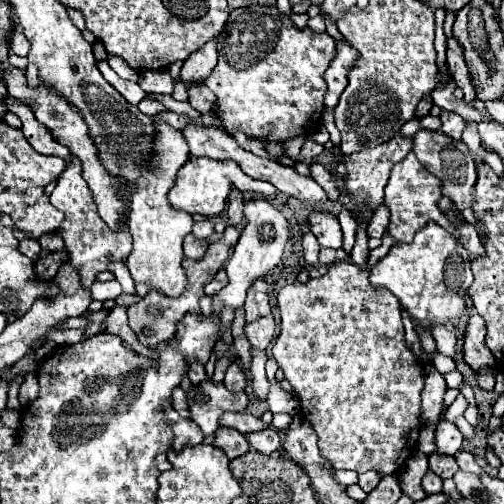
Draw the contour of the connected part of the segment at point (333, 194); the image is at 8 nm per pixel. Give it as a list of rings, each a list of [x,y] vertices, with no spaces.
[[[319,163],[311,164],[311,177],[319,183],[330,200],[336,200],[341,194],[333,176]]]

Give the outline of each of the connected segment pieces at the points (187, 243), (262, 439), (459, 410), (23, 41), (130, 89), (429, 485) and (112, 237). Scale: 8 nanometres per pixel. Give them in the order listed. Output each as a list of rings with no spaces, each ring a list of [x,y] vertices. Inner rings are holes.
[[[187,235],[183,241],[183,249],[185,249],[185,257],[189,259],[203,259],[205,251],[207,251],[207,241],[205,239],[195,239],[193,235]]]
[[[267,427],[267,429],[261,429],[261,433],[247,433],[245,435],[247,437],[247,441],[249,441],[249,445],[255,449],[255,451],[259,451],[259,453],[273,453],[273,451],[277,451],[279,449],[279,435],[277,435],[277,431],[273,429],[273,427]]]
[[[459,393],[457,399],[451,403],[451,407],[445,411],[445,419],[455,421],[457,417],[461,417],[461,415],[465,413],[465,409],[467,409],[467,401],[465,401],[465,397]]]
[[[15,29],[15,33],[13,33],[13,39],[11,39],[11,51],[15,53],[15,55],[19,55],[19,57],[27,57],[27,53],[30,50],[30,43],[19,31],[19,29]]]
[[[97,61],[97,69],[101,71],[101,75],[129,101],[129,103],[133,103],[133,105],[137,105],[141,99],[145,99],[145,91],[137,85],[137,83],[133,83],[133,81],[125,81],[125,79],[121,79],[111,67],[109,67],[109,63],[107,61]]]
[[[429,469],[429,471],[423,475],[421,485],[423,485],[423,491],[425,491],[427,495],[431,495],[431,493],[439,493],[439,491],[441,491],[443,481],[441,481],[439,475],[435,475],[435,473]]]
[[[71,155],[71,163],[57,179],[57,187],[53,189],[49,199],[51,199],[51,205],[55,205],[57,209],[61,209],[65,213],[65,221],[59,227],[59,235],[63,237],[65,247],[71,253],[71,265],[79,273],[81,287],[91,287],[97,281],[97,273],[105,271],[109,267],[109,263],[127,259],[127,255],[131,253],[131,245],[133,245],[131,233],[127,231],[127,221],[121,219],[117,231],[109,229],[103,223],[103,219],[97,213],[93,193],[91,193],[87,181],[83,179],[81,159],[77,155]]]

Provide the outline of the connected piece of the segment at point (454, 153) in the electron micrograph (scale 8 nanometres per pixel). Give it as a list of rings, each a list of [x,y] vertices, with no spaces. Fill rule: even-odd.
[[[419,129],[413,135],[413,153],[429,173],[437,175],[443,181],[443,193],[447,193],[445,197],[457,203],[459,211],[469,209],[475,203],[471,195],[471,189],[475,185],[475,161],[463,141],[451,141],[451,137],[447,137],[443,131]]]

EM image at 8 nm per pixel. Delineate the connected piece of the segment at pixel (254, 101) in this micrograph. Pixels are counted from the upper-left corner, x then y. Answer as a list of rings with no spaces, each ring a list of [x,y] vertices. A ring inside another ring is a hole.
[[[253,5],[253,7],[247,7],[247,9],[233,9],[233,11],[231,11],[231,15],[229,15],[229,19],[227,19],[227,25],[223,27],[223,33],[219,33],[219,37],[217,37],[217,45],[219,45],[219,63],[217,63],[217,67],[213,69],[211,77],[207,79],[207,87],[209,87],[209,89],[215,93],[215,97],[217,97],[217,111],[215,111],[215,115],[219,117],[219,121],[221,121],[221,125],[225,127],[227,133],[237,133],[237,131],[241,131],[241,133],[245,133],[245,135],[251,137],[251,139],[259,139],[259,141],[279,141],[279,143],[283,143],[283,141],[287,141],[287,139],[307,135],[307,133],[317,125],[317,121],[321,119],[321,111],[323,111],[323,107],[325,107],[325,105],[323,105],[323,97],[325,97],[325,93],[327,93],[327,83],[323,81],[323,73],[325,73],[325,69],[329,67],[329,63],[331,63],[331,59],[333,59],[333,55],[335,55],[335,41],[333,41],[333,37],[329,37],[327,33],[315,33],[315,31],[311,31],[309,27],[297,29],[297,27],[291,23],[291,19],[289,19],[287,15],[279,15],[279,13],[277,13],[277,7],[275,7],[275,5],[271,5],[271,7],[267,7],[267,5]]]

